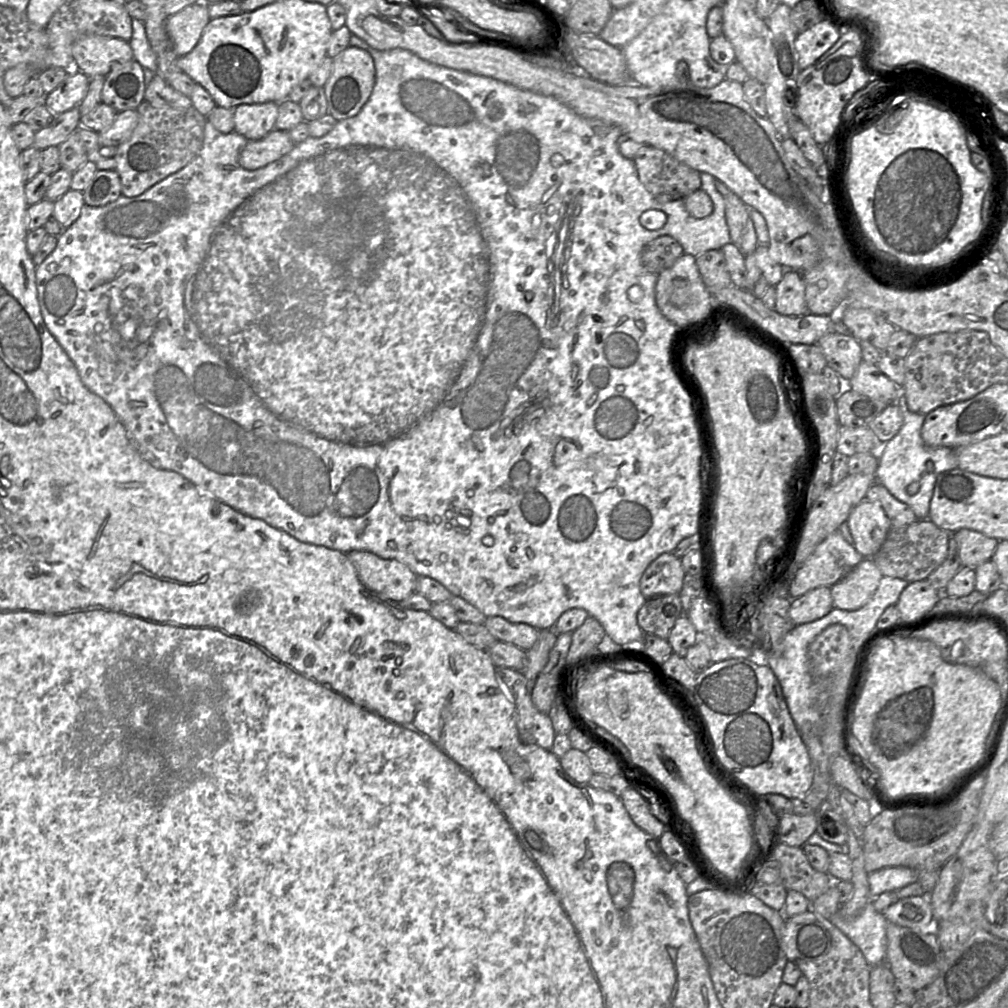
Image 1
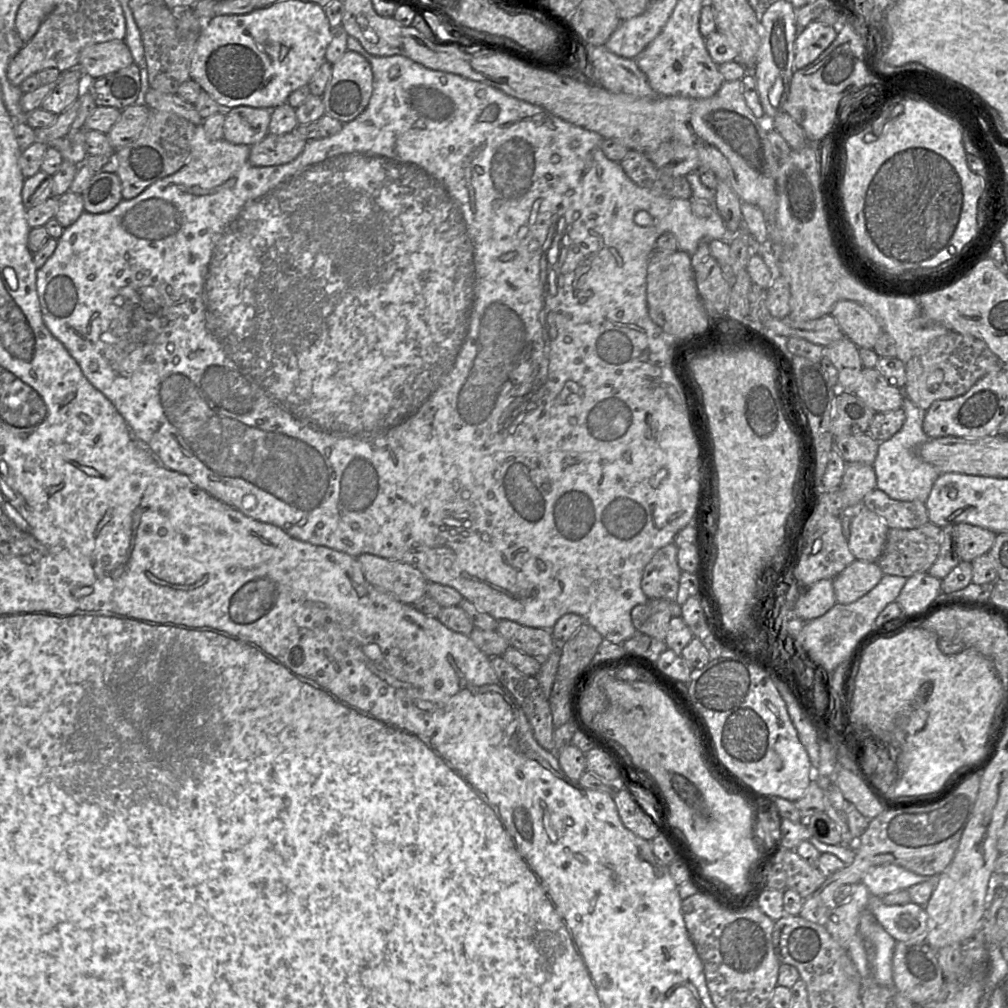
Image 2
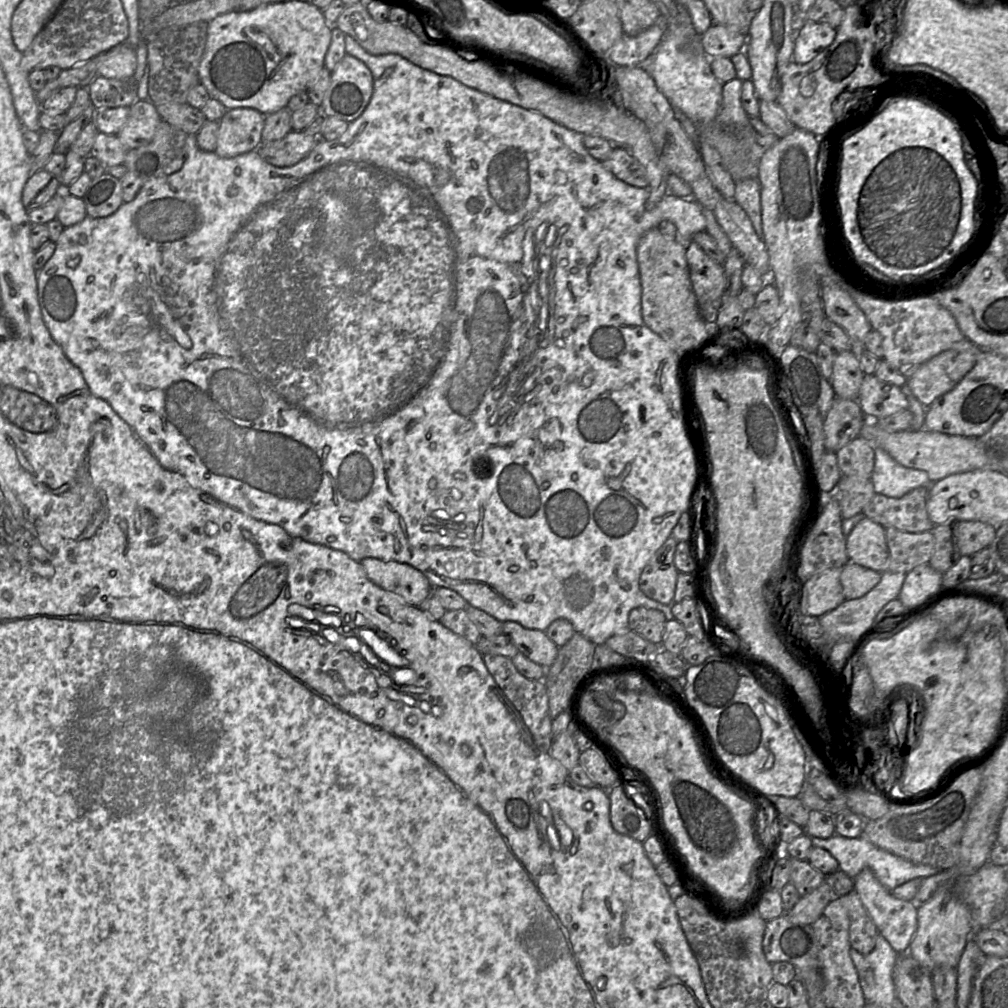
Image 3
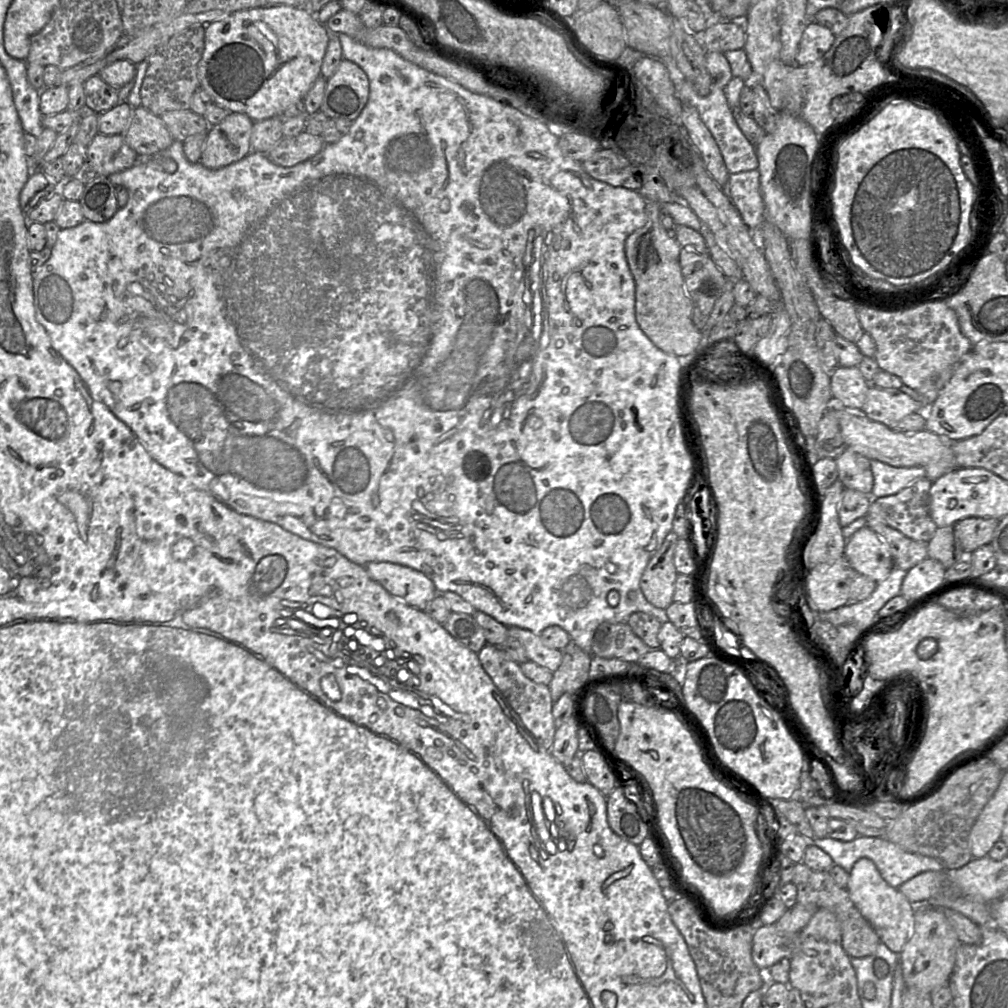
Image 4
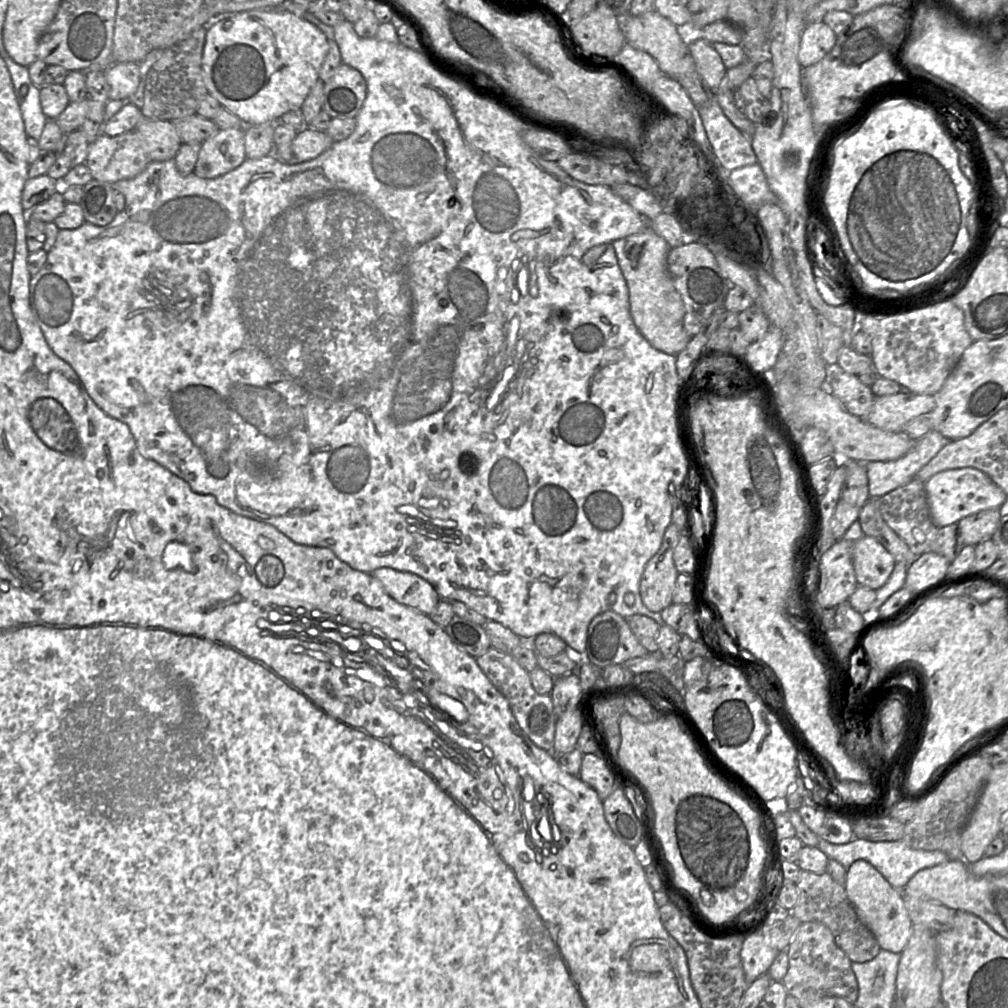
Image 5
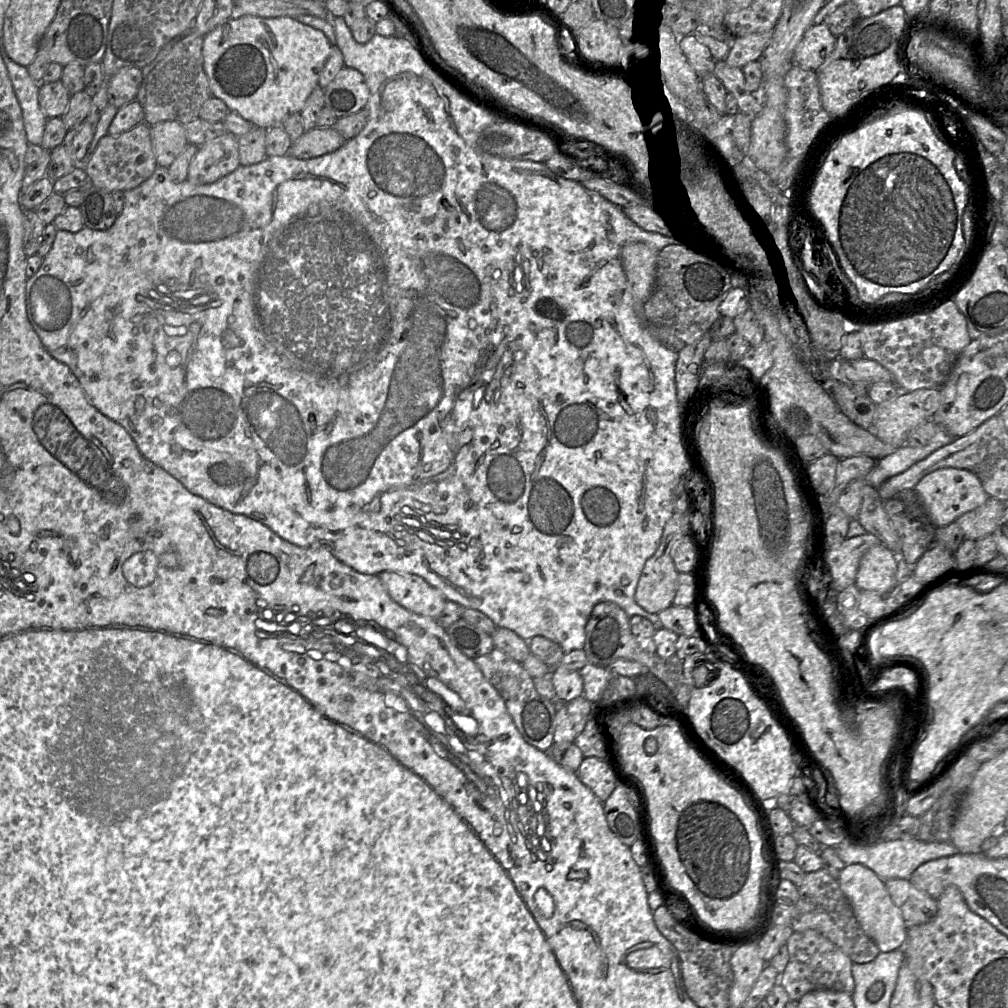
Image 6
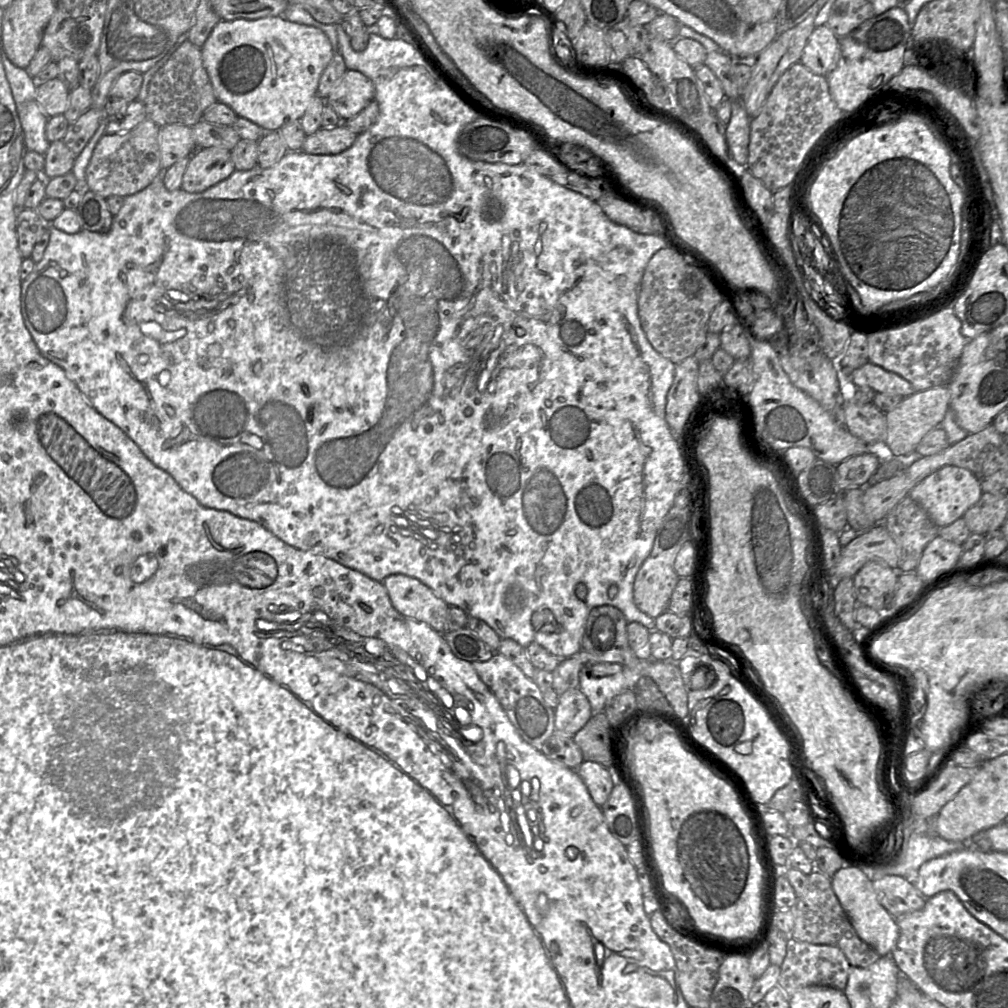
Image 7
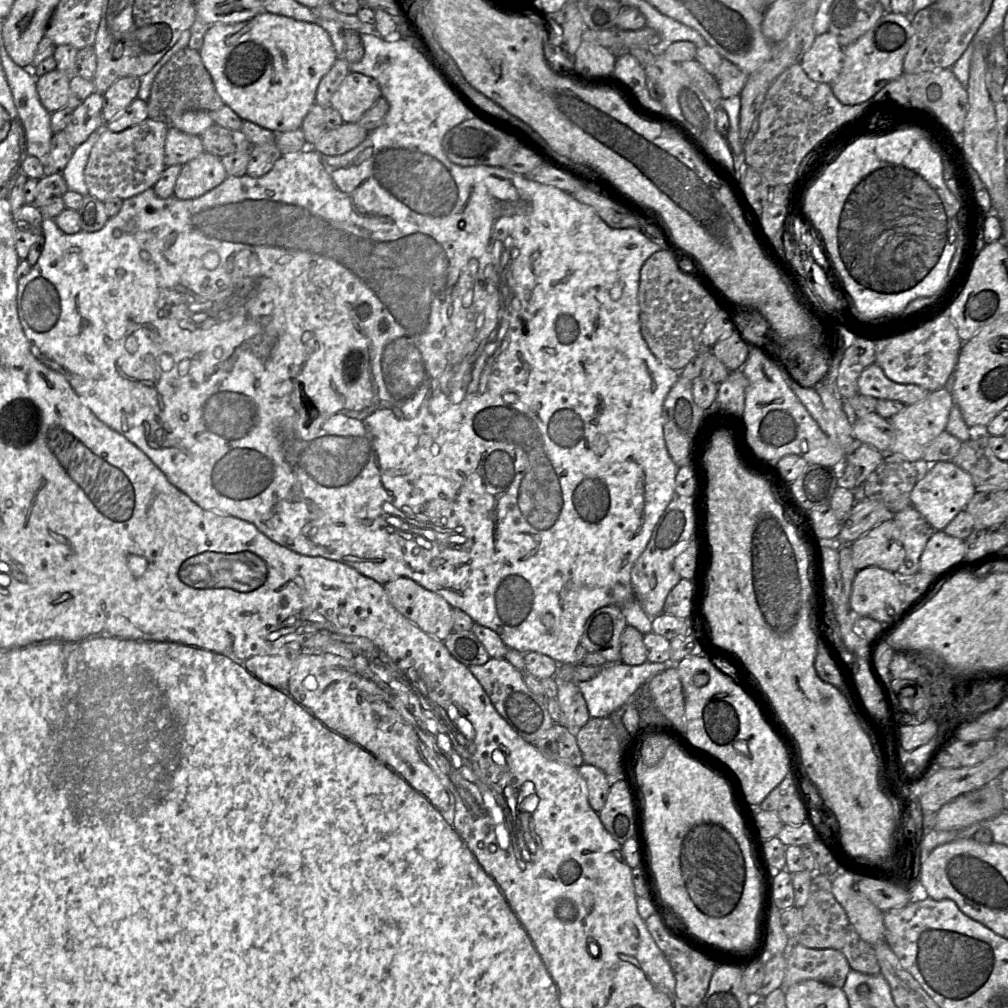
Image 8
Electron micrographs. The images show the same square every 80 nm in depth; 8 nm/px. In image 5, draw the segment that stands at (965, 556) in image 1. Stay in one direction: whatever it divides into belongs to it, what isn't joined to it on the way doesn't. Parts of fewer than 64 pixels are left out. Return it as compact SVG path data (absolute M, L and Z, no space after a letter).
M993 508L966 516L957 523L963 545L976 546L991 539L997 529L1002 509Z

